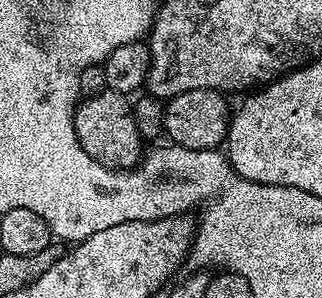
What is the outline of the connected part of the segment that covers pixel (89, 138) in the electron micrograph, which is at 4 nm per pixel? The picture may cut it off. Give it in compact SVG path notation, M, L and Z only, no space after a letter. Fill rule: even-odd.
M107 89L89 94L77 102L76 116L72 120L76 130L76 142L90 159L98 161L103 167L114 167L117 169L131 169L140 162L142 158L142 150L140 151L142 138L138 125L135 124L133 104L130 102L129 96Z

